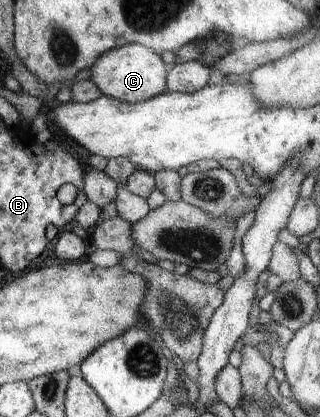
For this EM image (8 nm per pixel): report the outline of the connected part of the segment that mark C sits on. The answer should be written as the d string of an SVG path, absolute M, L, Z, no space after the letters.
M127 43L125 46L117 47L104 52L94 63L91 80L102 94L126 103L142 103L157 95L167 92L166 78L169 66L163 62L160 54L153 52L149 47L139 43Z

